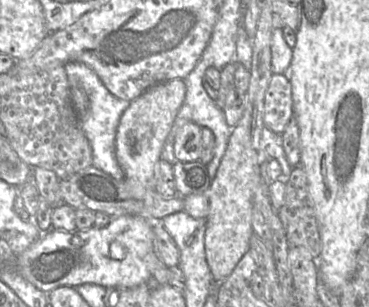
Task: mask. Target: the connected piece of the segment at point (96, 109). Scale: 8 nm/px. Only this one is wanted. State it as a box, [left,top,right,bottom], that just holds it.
[64,61,130,180]

